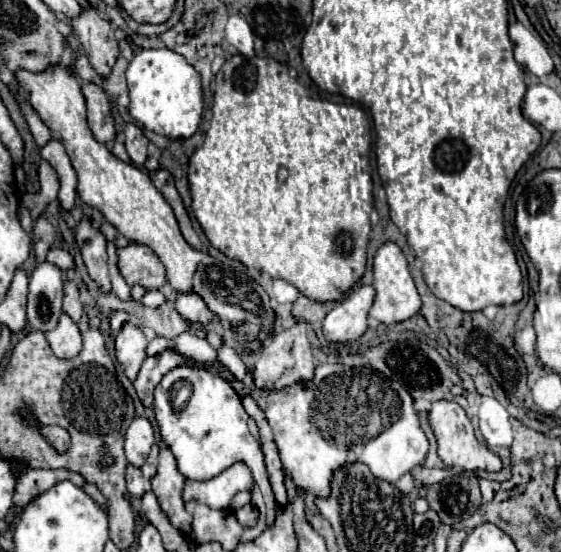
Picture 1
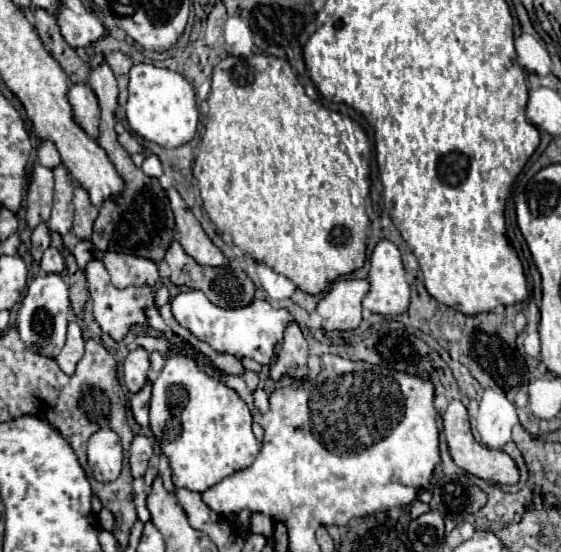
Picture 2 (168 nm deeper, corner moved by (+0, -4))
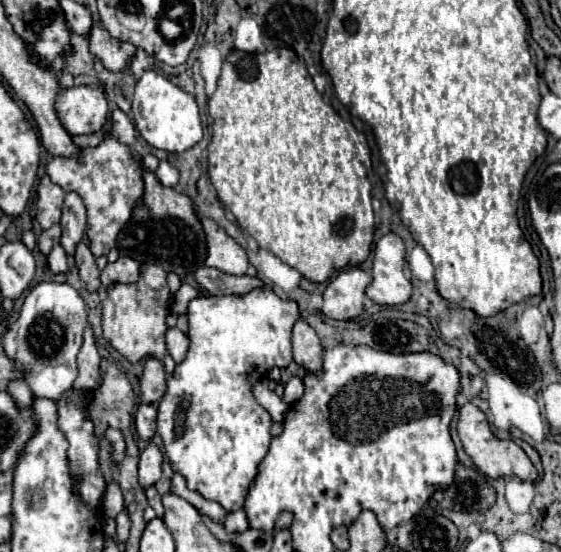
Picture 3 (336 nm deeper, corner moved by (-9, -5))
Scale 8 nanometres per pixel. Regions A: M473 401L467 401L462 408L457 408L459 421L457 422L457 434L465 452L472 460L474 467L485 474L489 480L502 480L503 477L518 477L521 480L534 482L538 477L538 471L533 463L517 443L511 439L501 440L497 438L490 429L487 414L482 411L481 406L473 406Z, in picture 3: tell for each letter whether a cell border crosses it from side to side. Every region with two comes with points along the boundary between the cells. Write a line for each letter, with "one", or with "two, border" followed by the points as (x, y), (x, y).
A: one

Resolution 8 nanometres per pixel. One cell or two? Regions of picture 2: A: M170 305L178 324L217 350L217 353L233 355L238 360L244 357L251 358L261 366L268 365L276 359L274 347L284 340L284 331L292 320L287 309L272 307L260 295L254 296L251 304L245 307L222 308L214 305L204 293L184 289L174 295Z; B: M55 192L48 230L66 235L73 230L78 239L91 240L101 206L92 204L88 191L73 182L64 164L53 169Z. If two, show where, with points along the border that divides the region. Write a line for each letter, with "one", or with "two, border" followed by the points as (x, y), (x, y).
A: one
B: two, border (74, 182), (72, 192), (74, 208), (72, 229)

